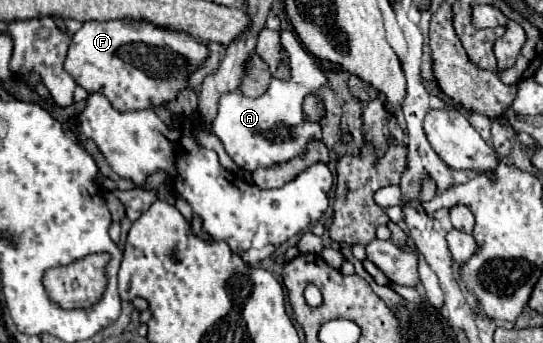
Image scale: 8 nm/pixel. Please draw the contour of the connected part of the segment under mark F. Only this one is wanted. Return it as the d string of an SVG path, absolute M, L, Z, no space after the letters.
M146 20L84 22L70 42L64 70L86 92L100 92L116 110L134 112L174 100L188 86L190 74L202 68L208 54L208 46L192 34L162 28Z

